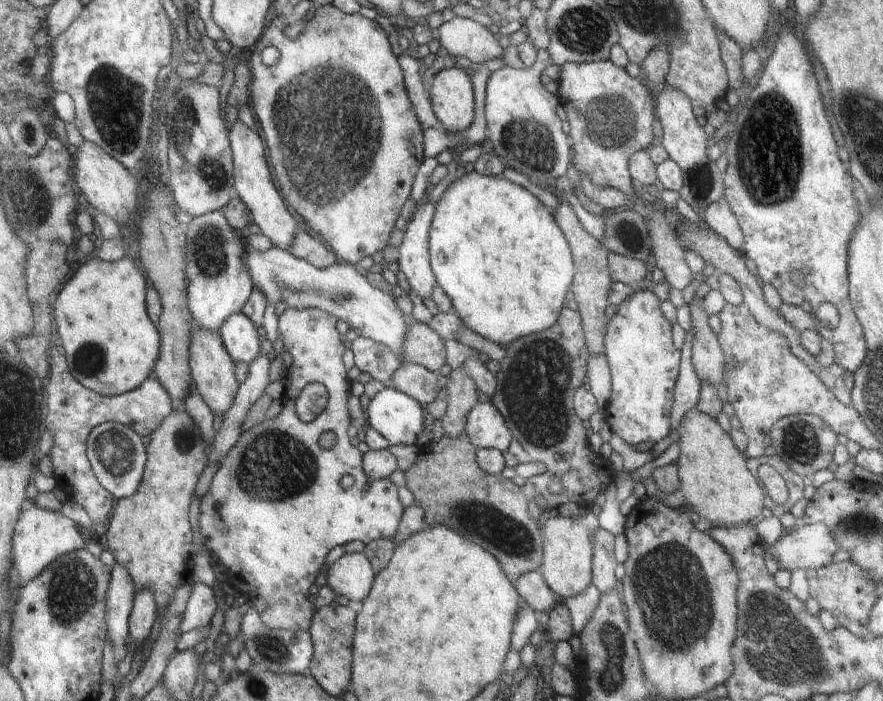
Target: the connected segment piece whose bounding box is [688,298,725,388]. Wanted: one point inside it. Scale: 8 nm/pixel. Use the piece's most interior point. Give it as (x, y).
(708, 361)

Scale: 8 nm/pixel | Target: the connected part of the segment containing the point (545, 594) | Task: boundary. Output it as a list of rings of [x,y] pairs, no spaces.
[[[540,571],[521,574],[513,582],[520,596],[534,611],[548,612],[558,602],[552,589],[545,583]]]

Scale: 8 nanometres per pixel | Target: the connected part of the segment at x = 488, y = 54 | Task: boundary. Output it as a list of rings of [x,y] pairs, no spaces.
[[[455,16],[448,22],[441,22],[439,31],[441,46],[452,56],[452,61],[457,56],[464,56],[471,62],[482,65],[488,60],[503,56],[505,42],[498,35],[494,35],[488,27],[478,24],[475,20]]]

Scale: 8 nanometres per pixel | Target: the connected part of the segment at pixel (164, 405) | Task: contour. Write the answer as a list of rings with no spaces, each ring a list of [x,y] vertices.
[[[56,346],[52,355],[52,378],[49,379],[46,403],[45,426],[54,435],[54,445],[50,453],[54,462],[54,478],[58,486],[66,492],[72,502],[80,503],[90,511],[96,522],[112,522],[118,498],[104,486],[93,467],[88,454],[89,438],[92,431],[104,423],[117,421],[131,426],[142,436],[153,436],[163,426],[174,410],[174,400],[163,382],[150,377],[139,389],[109,397],[88,388],[72,374],[71,363],[65,348]]]

